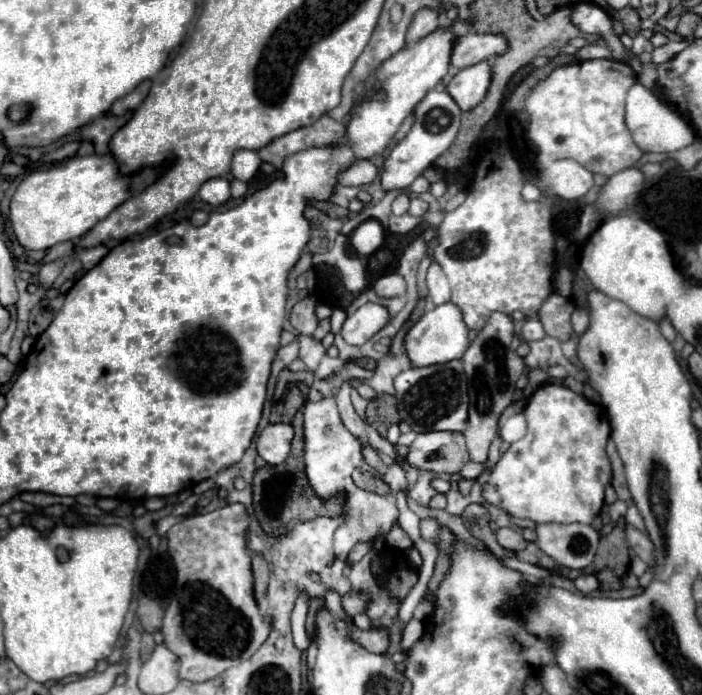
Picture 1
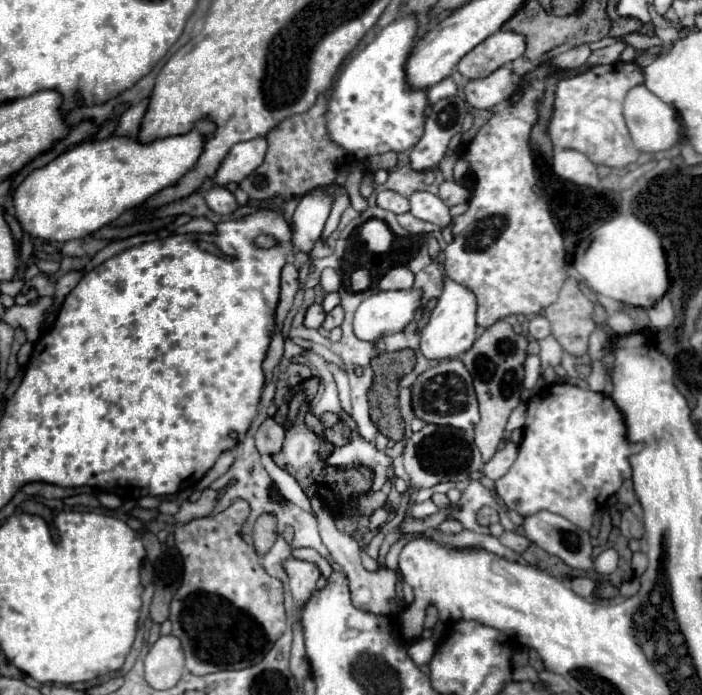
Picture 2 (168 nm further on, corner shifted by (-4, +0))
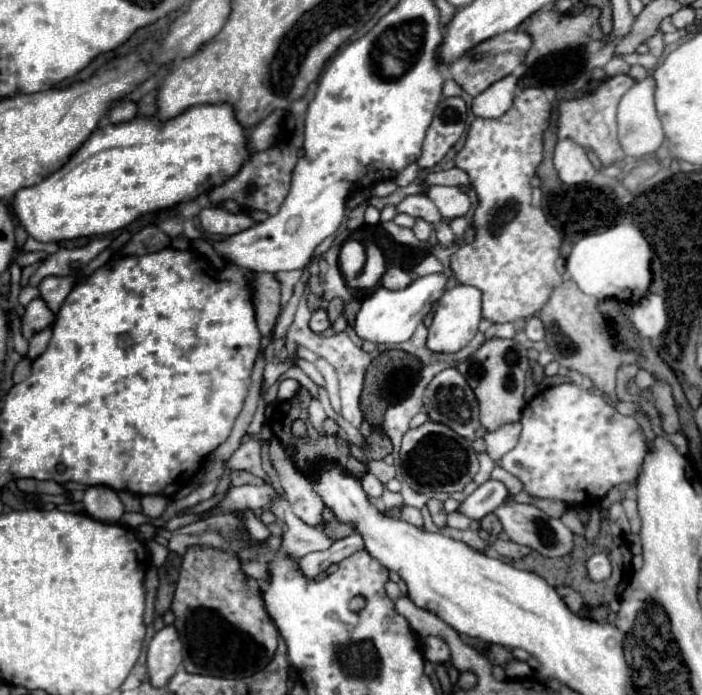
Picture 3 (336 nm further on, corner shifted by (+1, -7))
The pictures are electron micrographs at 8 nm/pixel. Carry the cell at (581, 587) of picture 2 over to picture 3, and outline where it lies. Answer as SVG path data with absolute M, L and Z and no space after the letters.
M558 587L556 591L558 591L558 595L562 597L562 601L566 603L566 607L568 607L572 613L578 613L578 611L580 611L580 607L582 607L582 597L580 597L574 589L570 589L570 587Z

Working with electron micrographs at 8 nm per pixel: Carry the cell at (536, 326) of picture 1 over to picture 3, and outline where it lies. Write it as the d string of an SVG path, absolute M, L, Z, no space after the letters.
M530 317L526 323L524 333L532 339L532 341L544 341L544 325L538 317Z

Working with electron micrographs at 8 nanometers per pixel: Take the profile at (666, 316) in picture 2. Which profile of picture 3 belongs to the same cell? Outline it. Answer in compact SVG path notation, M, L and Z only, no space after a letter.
M648 291L632 309L630 317L632 325L638 329L642 337L656 339L666 329L666 311L664 311L664 297Z

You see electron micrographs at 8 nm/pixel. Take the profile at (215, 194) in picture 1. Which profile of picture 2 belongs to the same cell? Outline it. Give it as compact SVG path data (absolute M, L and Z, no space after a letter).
M213 186L205 192L207 206L217 214L231 214L237 208L235 196L225 186Z

